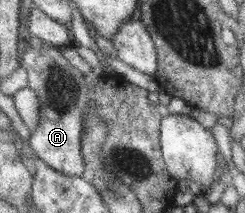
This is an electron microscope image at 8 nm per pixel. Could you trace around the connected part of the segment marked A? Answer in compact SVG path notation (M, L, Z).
M45 46L27 49L21 54L20 67L25 70L27 87L35 91L39 102L39 121L27 142L35 156L49 168L65 176L79 176L84 162L81 155L82 112L88 103L86 76L60 54L60 48Z

